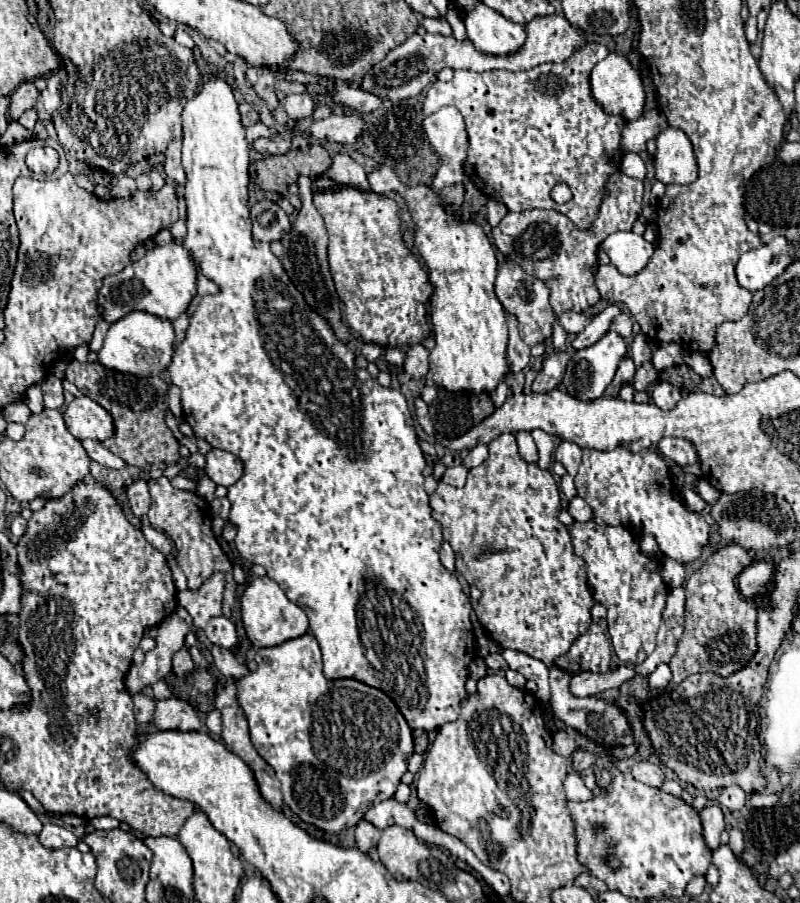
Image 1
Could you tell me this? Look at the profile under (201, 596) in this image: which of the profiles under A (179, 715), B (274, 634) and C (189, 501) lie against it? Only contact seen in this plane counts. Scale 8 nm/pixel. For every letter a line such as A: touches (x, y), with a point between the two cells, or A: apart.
A: apart
B: apart
C: touches (222, 591)

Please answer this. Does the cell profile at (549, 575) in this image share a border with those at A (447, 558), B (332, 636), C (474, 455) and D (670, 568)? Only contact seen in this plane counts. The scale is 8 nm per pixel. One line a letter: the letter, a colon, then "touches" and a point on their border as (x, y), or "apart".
A: touches (454, 554)
B: touches (435, 518)
C: touches (483, 460)
D: apart

